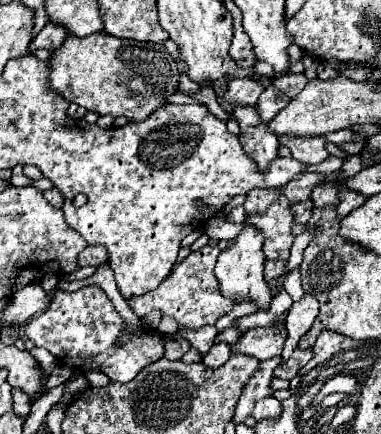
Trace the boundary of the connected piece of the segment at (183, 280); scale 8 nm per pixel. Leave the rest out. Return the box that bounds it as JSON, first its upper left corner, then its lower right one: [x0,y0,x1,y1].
[129,244,237,328]

